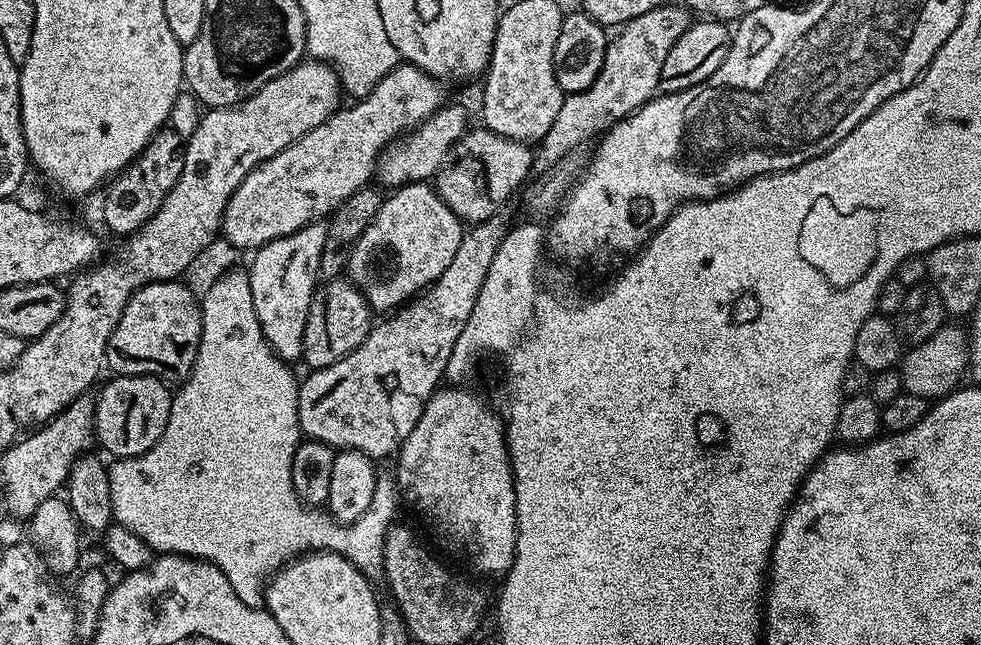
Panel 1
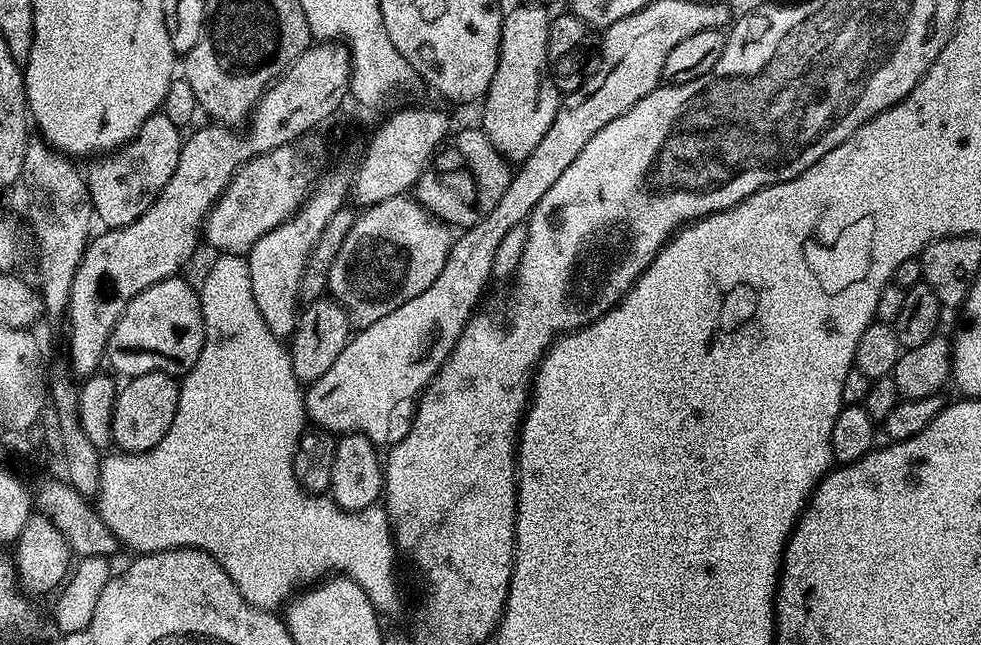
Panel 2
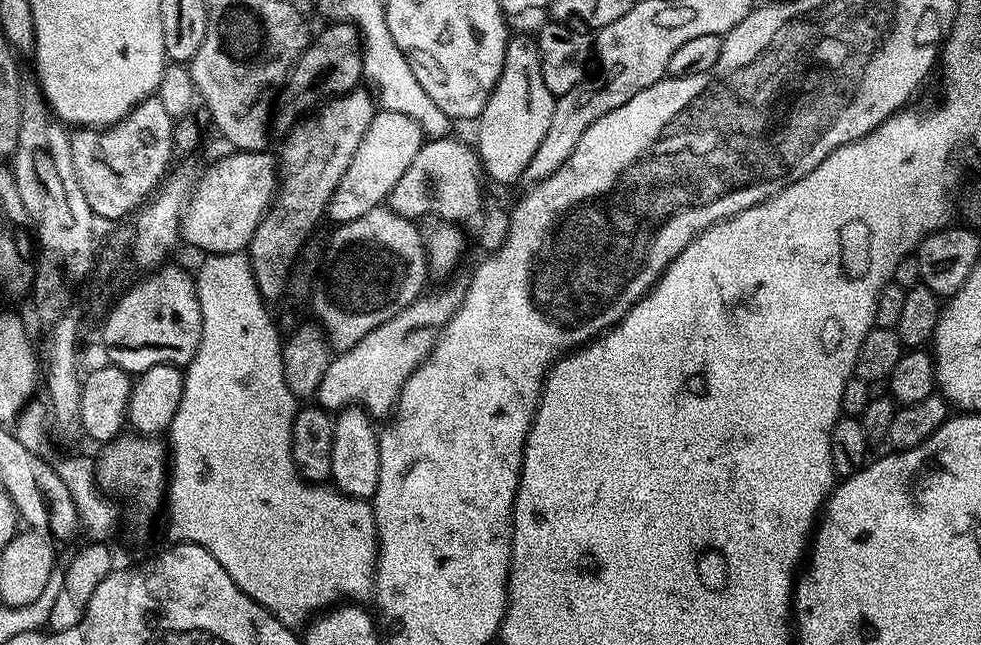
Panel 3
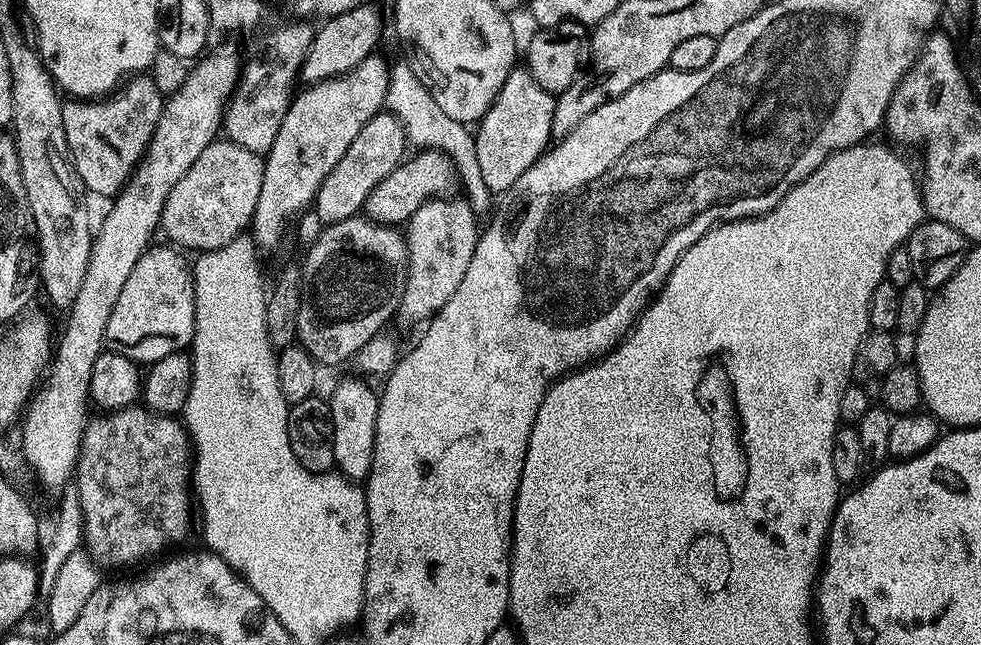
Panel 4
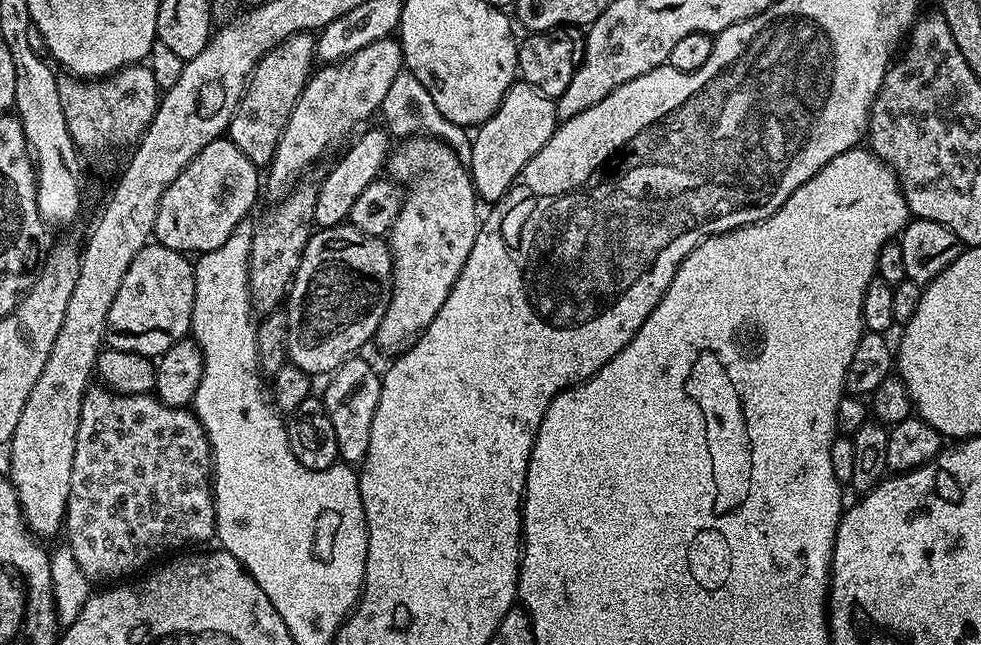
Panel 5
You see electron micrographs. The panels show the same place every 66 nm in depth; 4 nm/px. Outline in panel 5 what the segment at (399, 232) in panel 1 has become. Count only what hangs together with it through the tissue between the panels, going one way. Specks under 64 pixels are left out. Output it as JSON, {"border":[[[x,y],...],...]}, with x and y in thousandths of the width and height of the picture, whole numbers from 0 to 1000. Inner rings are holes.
{"border":[[[354,344],[319,358],[292,460],[294,558],[319,586],[325,586],[329,577],[341,577],[351,560],[360,557],[374,527],[376,532],[382,522],[399,460],[400,388],[394,371],[369,363],[369,357]]]}

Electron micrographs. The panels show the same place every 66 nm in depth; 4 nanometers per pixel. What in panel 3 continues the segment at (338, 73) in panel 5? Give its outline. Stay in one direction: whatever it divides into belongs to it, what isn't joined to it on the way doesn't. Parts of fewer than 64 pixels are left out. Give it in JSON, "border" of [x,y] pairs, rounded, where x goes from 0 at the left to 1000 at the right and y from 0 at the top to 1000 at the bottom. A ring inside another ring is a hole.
{"border":[[[364,133],[358,143],[350,143],[348,149],[339,149],[327,160],[321,172],[307,184],[311,184],[307,192],[306,188],[299,191],[288,212],[290,225],[283,234],[283,296],[273,330],[267,344],[263,344],[263,357],[259,357],[259,369],[251,386],[259,431],[263,437],[263,450],[269,457],[270,467],[284,467],[288,460],[294,426],[303,414],[304,398],[321,361],[318,358],[322,346],[331,340],[336,307],[345,282],[349,282],[349,270],[353,270],[353,257],[357,257],[357,245],[361,245],[361,233],[365,233],[365,220],[369,220],[369,208],[373,208],[373,195],[377,195],[384,172],[385,163],[380,144],[374,135]]]}

